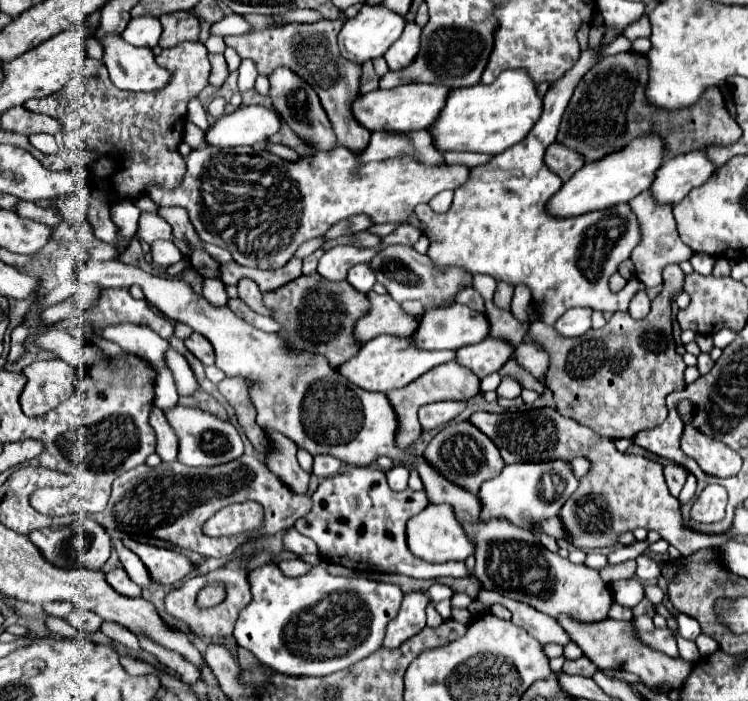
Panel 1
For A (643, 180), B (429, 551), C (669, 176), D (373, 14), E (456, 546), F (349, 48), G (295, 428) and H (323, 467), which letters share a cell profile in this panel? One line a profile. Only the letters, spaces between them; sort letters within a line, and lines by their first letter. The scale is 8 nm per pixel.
A
B E
C
D F
G
H

